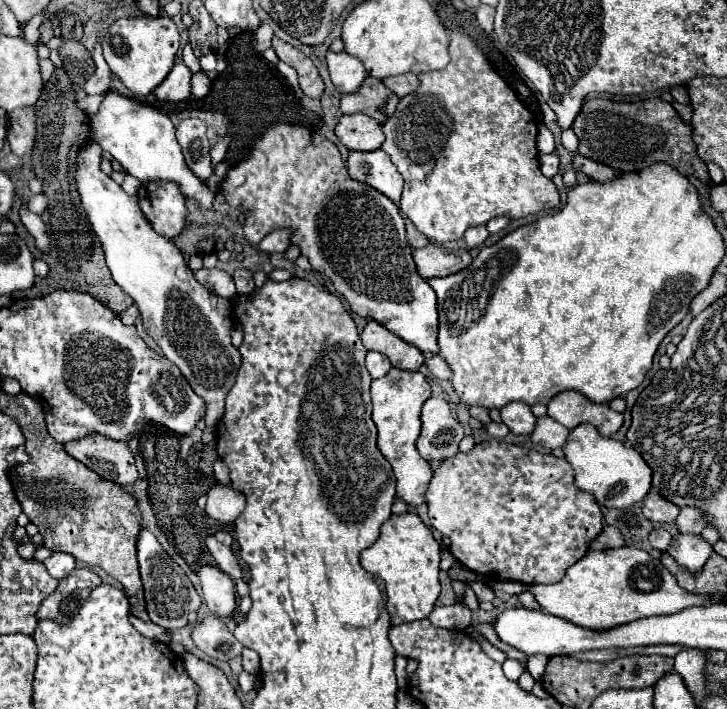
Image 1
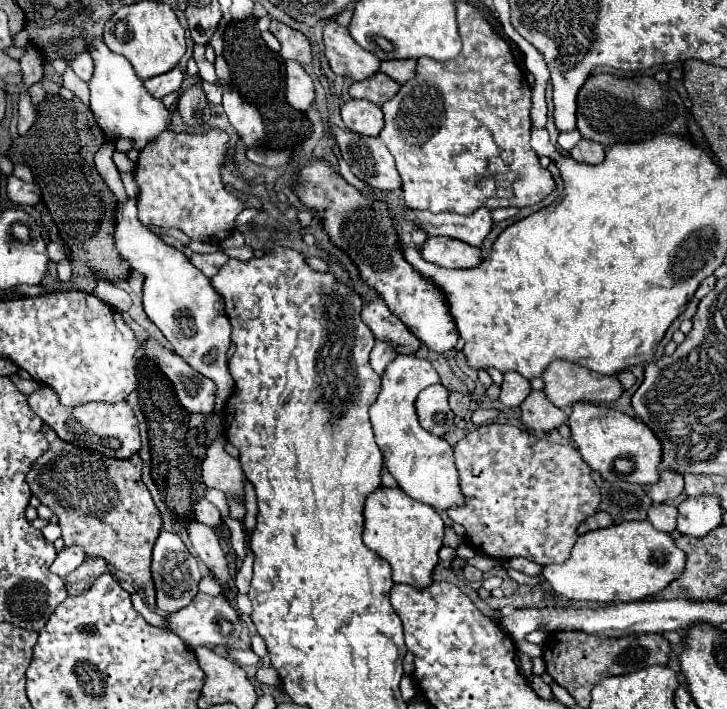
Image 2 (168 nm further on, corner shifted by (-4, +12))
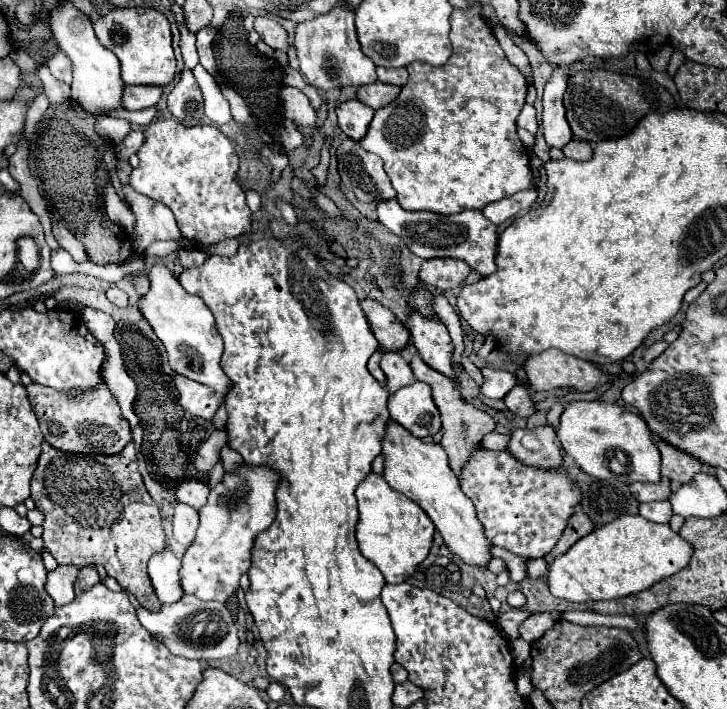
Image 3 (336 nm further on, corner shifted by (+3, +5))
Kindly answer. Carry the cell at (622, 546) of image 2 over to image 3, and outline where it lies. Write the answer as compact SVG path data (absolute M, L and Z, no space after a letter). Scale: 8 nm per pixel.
M622 515L620 519L594 529L564 555L548 563L548 587L554 597L572 603L610 601L650 589L654 583L684 569L690 557L692 547L688 547L670 525L648 523L646 519L640 519L640 515Z

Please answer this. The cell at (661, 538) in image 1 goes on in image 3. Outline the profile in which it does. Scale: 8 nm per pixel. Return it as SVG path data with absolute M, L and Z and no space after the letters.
M670 501L640 503L640 515L652 523L670 523L670 517L672 517Z

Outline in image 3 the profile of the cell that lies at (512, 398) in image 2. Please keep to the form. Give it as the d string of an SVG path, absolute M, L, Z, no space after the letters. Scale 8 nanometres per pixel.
M484 367L482 375L484 375L484 385L480 391L484 397L490 399L504 399L510 393L510 389L518 383L512 373L492 369L492 367Z

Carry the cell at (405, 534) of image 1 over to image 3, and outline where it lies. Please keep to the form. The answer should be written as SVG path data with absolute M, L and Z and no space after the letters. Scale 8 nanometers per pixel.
M370 473L368 479L364 479L364 483L360 483L360 487L356 489L356 499L360 513L356 539L362 555L380 569L386 583L404 583L428 557L434 523L416 503L394 491L382 475Z

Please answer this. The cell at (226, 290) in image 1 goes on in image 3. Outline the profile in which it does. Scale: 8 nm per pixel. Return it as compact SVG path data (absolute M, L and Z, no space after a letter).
M180 251L178 257L184 269L192 269L192 267L200 267L208 255L204 251Z

